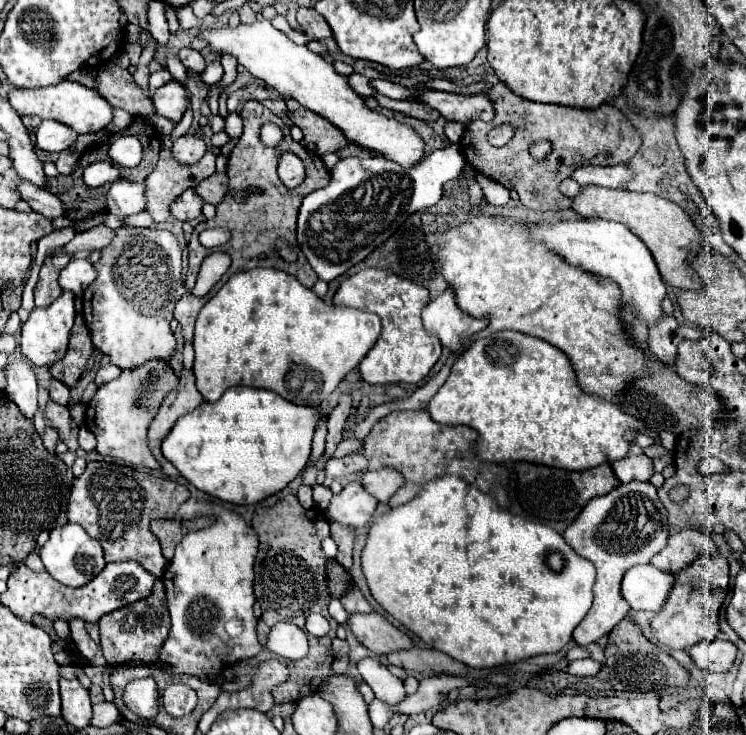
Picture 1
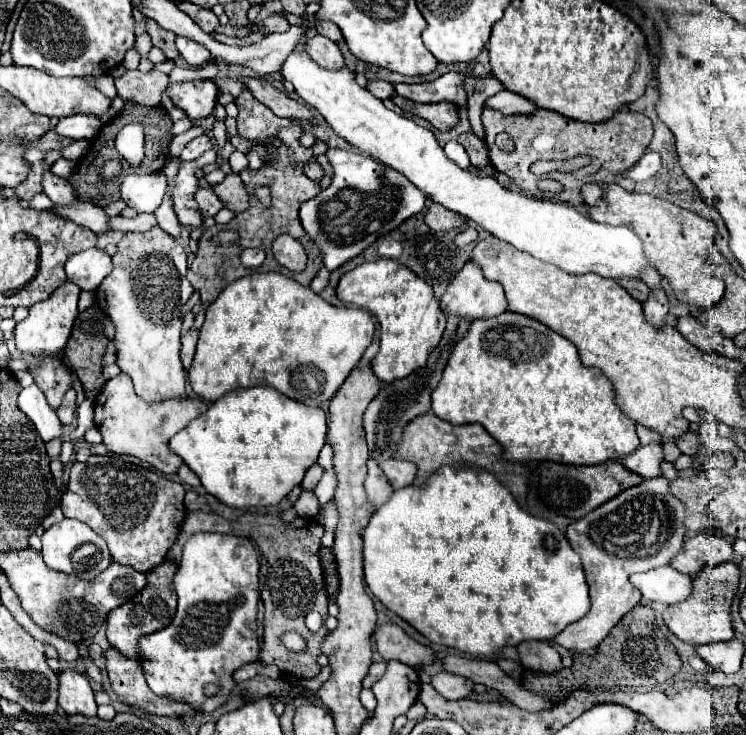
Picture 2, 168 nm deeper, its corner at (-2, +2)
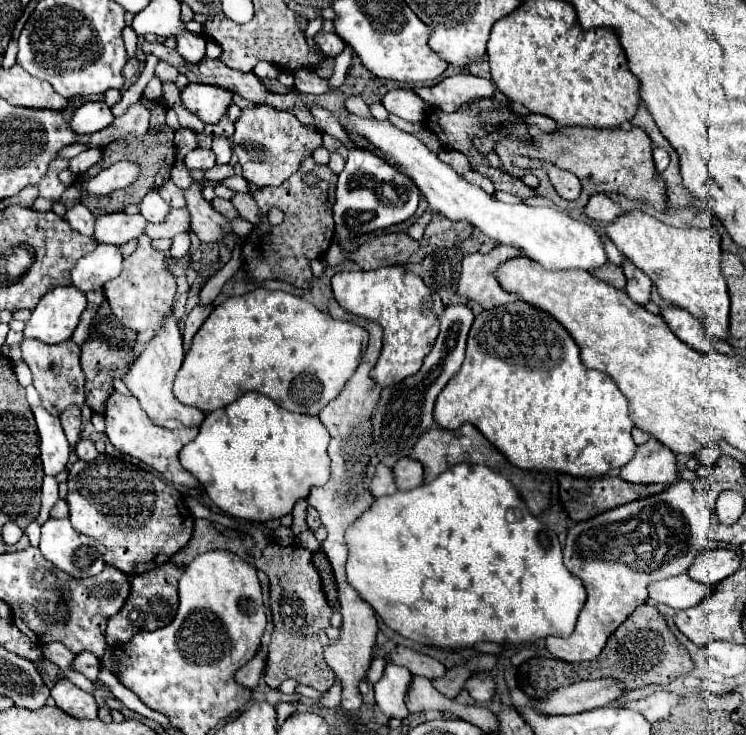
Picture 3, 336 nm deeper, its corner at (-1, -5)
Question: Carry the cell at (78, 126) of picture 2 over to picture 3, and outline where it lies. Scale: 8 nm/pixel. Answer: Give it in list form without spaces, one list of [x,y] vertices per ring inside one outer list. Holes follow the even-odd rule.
[[[88,101],[84,103],[72,119],[72,129],[78,135],[88,135],[102,131],[114,123],[114,115],[104,101]]]

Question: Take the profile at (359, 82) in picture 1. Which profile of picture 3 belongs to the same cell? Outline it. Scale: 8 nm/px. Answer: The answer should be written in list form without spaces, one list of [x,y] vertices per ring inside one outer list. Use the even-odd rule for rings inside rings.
[[[394,89],[394,91],[388,91],[384,95],[384,99],[382,99],[382,105],[390,113],[394,113],[394,115],[410,121],[410,123],[426,121],[428,113],[430,113],[430,107],[426,105],[426,101],[422,101],[412,89]]]

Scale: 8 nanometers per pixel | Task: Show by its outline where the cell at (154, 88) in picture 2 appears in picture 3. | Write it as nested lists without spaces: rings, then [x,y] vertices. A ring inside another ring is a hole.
[[[154,77],[154,79],[148,83],[148,87],[144,89],[144,97],[150,99],[150,101],[162,97],[162,85],[160,85],[160,81],[158,81],[156,77]]]

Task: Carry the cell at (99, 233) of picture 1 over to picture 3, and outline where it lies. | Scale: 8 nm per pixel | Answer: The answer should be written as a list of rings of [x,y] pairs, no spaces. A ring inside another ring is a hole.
[[[180,207],[180,209],[172,209],[168,219],[160,225],[154,225],[154,223],[148,223],[148,229],[146,229],[146,235],[150,239],[158,239],[158,237],[176,237],[178,233],[184,233],[190,229],[190,211],[186,207]]]

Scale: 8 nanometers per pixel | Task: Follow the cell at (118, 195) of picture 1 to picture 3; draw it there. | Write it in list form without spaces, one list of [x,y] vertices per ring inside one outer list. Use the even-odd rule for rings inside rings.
[[[156,189],[146,193],[146,197],[140,203],[140,215],[144,215],[150,223],[162,223],[170,213],[170,205],[158,195]]]

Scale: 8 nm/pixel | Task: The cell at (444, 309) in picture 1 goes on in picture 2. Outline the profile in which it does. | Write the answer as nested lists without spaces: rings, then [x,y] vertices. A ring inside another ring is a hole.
[[[467,262],[451,280],[439,306],[447,316],[467,318],[473,322],[505,312],[507,300],[501,284],[485,280],[481,270],[473,262]]]

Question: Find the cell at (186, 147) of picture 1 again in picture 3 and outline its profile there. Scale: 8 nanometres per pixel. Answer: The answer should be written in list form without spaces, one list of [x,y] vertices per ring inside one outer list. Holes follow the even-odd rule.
[[[200,147],[194,149],[194,151],[190,151],[184,157],[184,163],[186,163],[188,169],[202,169],[202,171],[212,169],[214,167],[214,161],[216,161],[214,153],[210,149],[200,149]]]

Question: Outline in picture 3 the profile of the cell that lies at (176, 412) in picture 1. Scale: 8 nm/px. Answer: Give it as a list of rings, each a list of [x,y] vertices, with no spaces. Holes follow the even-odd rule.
[[[210,303],[210,305],[196,305],[196,307],[190,311],[190,315],[186,317],[184,333],[182,333],[182,337],[184,337],[184,349],[186,349],[186,351],[188,351],[188,347],[190,347],[192,337],[196,335],[196,331],[198,331],[200,325],[206,321],[206,317],[212,313],[214,307],[216,307],[214,303]]]

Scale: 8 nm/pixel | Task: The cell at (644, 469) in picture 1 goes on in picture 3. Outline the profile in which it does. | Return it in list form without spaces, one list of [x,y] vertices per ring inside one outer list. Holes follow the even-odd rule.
[[[650,437],[644,445],[636,447],[634,457],[620,471],[620,479],[628,483],[676,483],[678,465],[676,455],[666,449],[658,439]]]

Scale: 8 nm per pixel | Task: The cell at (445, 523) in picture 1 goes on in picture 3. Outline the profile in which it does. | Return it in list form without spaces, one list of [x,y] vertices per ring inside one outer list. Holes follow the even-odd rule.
[[[462,463],[462,465],[450,467],[448,471],[438,475],[432,483],[414,487],[410,491],[396,491],[390,497],[378,497],[374,501],[374,505],[370,505],[370,509],[366,509],[366,513],[356,523],[350,525],[346,543],[350,549],[350,557],[348,557],[348,565],[346,565],[348,583],[360,593],[362,599],[366,599],[366,603],[370,603],[374,607],[374,611],[382,617],[382,621],[390,629],[394,629],[400,635],[404,635],[412,641],[418,641],[418,643],[424,643],[428,639],[432,645],[438,645],[438,647],[468,647],[468,645],[480,643],[480,641],[532,643],[532,641],[544,639],[548,635],[568,637],[574,631],[578,613],[586,603],[586,591],[584,591],[582,581],[578,581],[578,577],[570,575],[562,563],[562,547],[560,547],[558,535],[552,529],[548,529],[544,523],[540,523],[528,511],[526,503],[520,499],[520,493],[504,475],[492,471],[486,465],[472,465],[472,471],[470,471],[470,465]]]

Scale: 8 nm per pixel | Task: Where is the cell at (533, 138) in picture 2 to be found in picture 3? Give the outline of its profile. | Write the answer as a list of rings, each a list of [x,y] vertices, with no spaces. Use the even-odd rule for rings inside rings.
[[[566,127],[562,133],[542,135],[540,143],[532,141],[530,145],[522,143],[522,141],[502,139],[496,145],[496,153],[502,159],[502,163],[504,163],[504,167],[510,175],[520,177],[522,173],[534,173],[540,179],[540,187],[536,189],[538,197],[552,199],[560,209],[570,209],[570,201],[562,199],[554,191],[548,175],[542,175],[540,171],[534,171],[534,169],[518,169],[514,165],[514,157],[522,155],[522,157],[532,157],[532,159],[542,159],[542,161],[548,161],[548,163],[556,165],[558,169],[574,173],[582,183],[582,193],[572,205],[580,207],[580,209],[588,203],[590,193],[620,193],[626,199],[648,203],[648,205],[656,207],[658,211],[666,211],[666,207],[668,207],[668,203],[666,203],[666,183],[660,179],[660,175],[654,169],[652,141],[650,141],[648,133],[638,129],[638,127],[632,127],[632,129]]]

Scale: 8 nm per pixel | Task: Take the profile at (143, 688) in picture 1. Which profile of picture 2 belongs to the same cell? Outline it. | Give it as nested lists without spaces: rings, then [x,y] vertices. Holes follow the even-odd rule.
[[[197,532],[183,546],[173,588],[177,592],[175,622],[139,640],[139,660],[155,694],[185,700],[199,712],[213,712],[235,686],[231,674],[259,656],[259,554],[249,538]],[[207,684],[219,686],[219,694],[207,696]]]

